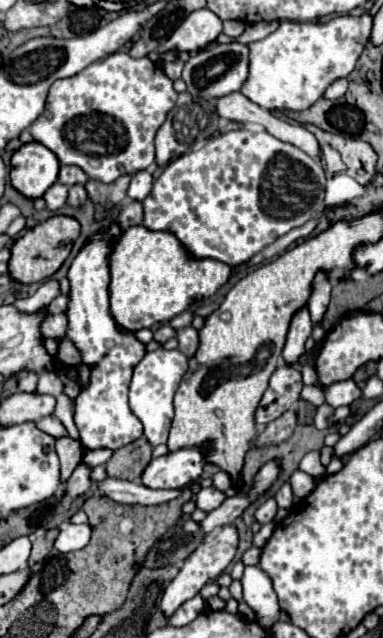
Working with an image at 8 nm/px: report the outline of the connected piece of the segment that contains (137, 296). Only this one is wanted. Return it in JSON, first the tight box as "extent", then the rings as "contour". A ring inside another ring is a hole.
{"extent":[110,226,232,330],"contour":[[[132,226],[120,234],[120,238],[114,242],[110,258],[110,314],[112,318],[126,330],[142,330],[150,328],[158,322],[168,322],[174,316],[188,310],[198,300],[204,300],[216,290],[226,284],[232,276],[232,268],[218,260],[194,260],[188,258],[178,238],[170,232],[150,232],[144,226]]]}

